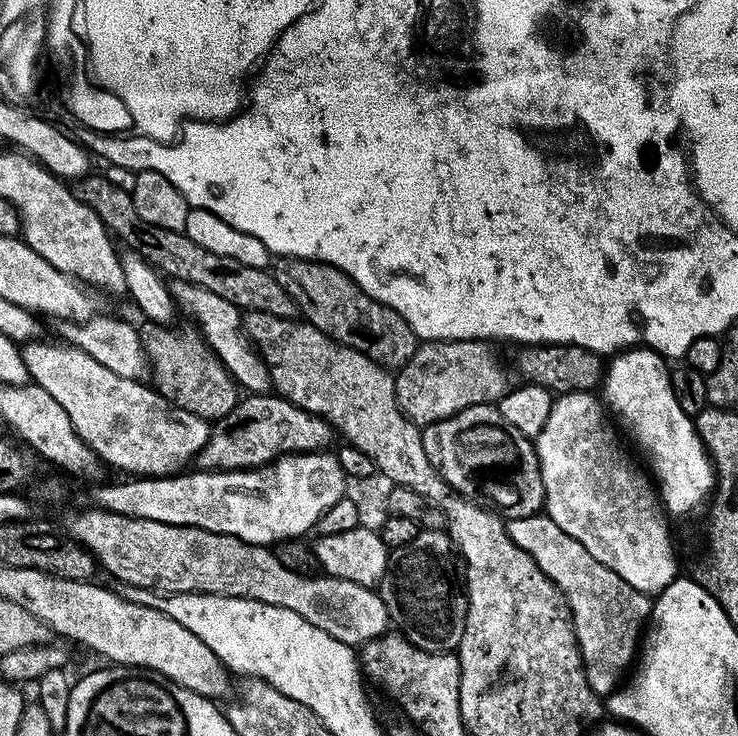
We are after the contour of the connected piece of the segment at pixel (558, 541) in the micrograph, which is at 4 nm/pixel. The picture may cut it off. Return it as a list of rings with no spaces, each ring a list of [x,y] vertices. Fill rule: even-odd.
[[[547,514],[509,519],[506,527],[511,540],[534,558],[535,564],[563,594],[571,610],[587,684],[597,696],[610,696],[619,687],[620,672],[629,666],[635,652],[637,655],[644,625],[651,617],[651,597],[618,578],[618,574],[598,562],[576,538],[566,534]]]

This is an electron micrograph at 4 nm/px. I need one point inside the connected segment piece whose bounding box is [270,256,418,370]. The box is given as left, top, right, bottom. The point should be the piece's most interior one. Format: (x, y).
(326, 297)

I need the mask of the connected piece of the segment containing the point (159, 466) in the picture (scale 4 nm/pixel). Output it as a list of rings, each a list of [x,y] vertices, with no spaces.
[[[28,342],[22,348],[31,383],[42,386],[42,390],[46,390],[46,394],[50,394],[50,398],[54,398],[54,402],[58,402],[62,410],[66,410],[66,418],[70,418],[78,438],[82,438],[86,446],[94,449],[105,465],[113,464],[114,467],[121,468],[124,474],[131,474],[136,478],[170,476],[187,469],[191,465],[188,463],[191,460],[193,463],[199,457],[202,446],[206,446],[208,441],[209,421],[174,406],[147,383],[122,378],[114,374],[114,370],[106,370],[102,362],[94,362],[94,358],[90,358],[90,354],[86,354],[81,348],[73,348],[67,342],[40,343]]]

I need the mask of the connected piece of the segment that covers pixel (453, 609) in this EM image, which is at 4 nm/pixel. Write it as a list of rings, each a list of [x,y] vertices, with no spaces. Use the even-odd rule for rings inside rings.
[[[420,530],[416,537],[401,551],[401,556],[393,555],[384,576],[380,579],[378,591],[388,611],[388,619],[411,644],[427,652],[455,653],[462,642],[462,630],[466,626],[468,613],[468,597],[463,587],[456,588],[454,581],[448,577],[444,569],[444,556],[453,551],[454,545],[447,531]]]

